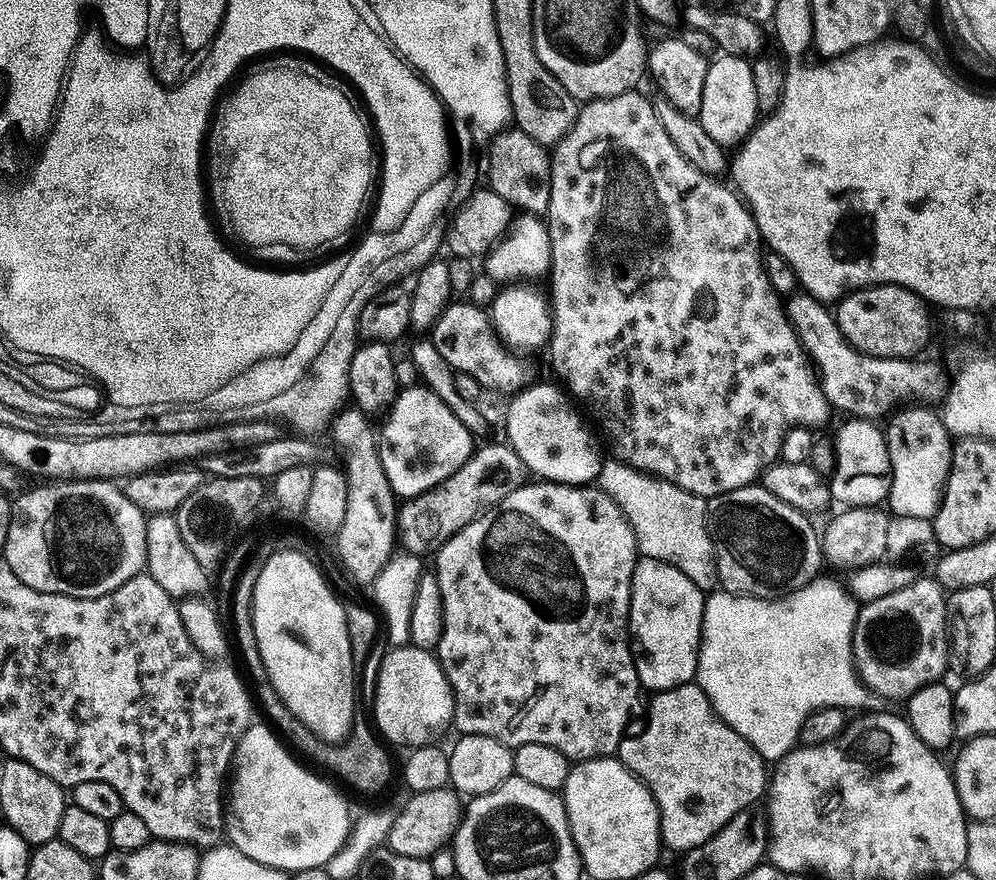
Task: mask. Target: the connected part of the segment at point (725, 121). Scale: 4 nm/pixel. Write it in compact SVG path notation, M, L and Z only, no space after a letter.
M720 54L717 57L706 70L698 119L702 130L706 130L714 142L736 146L748 139L758 123L759 106L754 90L754 75L751 74L752 65L742 56Z

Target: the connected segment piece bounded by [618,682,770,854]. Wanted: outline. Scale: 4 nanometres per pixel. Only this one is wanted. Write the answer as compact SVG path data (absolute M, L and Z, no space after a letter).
M699 683L674 686L665 692L655 693L651 698L652 705L648 708L648 721L644 729L637 736L625 735L620 741L618 759L650 790L660 811L663 847L687 854L718 834L718 830L722 830L734 814L749 811L753 807L751 804L765 795L770 772L758 750L754 750L742 734L738 734L714 711L710 698L706 698Z

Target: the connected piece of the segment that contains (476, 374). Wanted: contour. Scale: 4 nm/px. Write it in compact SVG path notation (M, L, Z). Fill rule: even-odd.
M471 302L456 303L449 303L430 329L430 339L438 354L442 354L442 358L446 358L446 362L456 372L470 374L470 378L479 382L481 389L497 388L507 394L519 392L526 384L524 368L502 343L489 313Z

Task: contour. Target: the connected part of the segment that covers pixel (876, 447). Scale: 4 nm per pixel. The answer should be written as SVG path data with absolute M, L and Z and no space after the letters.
M848 418L836 432L836 469L830 475L830 487L833 501L849 508L866 508L880 506L887 501L888 491L892 485L892 467L888 453L888 441L885 433L875 428L871 419Z

